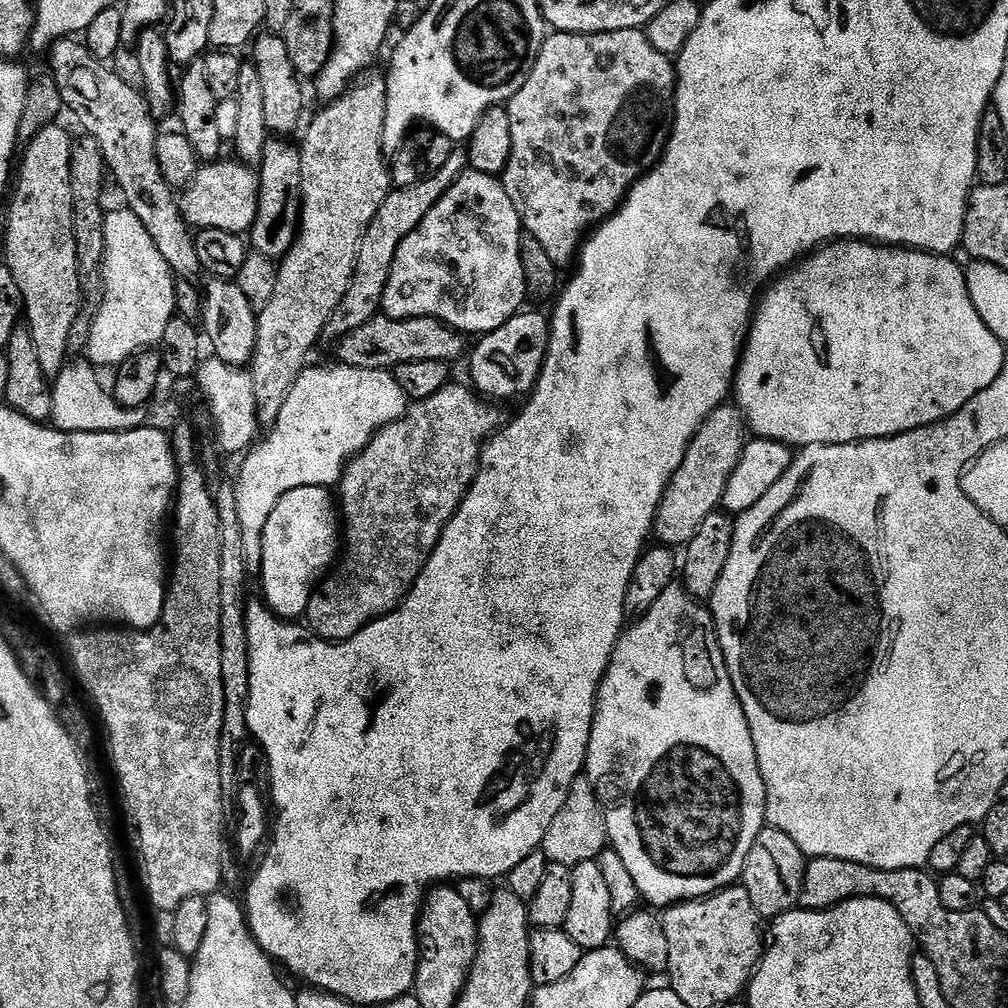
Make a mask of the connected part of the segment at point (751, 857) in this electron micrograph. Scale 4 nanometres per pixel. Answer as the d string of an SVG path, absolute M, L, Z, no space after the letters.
M766 826L758 834L758 838L754 838L754 846L750 846L750 854L746 858L742 886L746 894L750 894L750 902L754 902L754 910L758 910L760 917L775 918L793 911L799 905L805 863L806 857L802 850L798 850L798 842L794 842L790 834L782 834L782 830Z

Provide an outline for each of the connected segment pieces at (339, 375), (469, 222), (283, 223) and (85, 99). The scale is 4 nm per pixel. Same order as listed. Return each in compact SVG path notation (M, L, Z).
M337 363L335 367L309 366L304 369L294 382L290 394L286 394L282 414L278 414L276 421L267 429L268 437L245 458L244 465L240 468L240 477L234 480L238 522L242 526L242 550L246 554L249 573L259 573L262 562L262 534L266 530L266 522L270 522L270 514L274 514L274 506L278 506L280 499L290 494L290 490L298 490L302 486L331 489L339 485L349 460L360 453L384 425L392 424L408 413L409 398L402 394L402 386L398 386L391 371L383 368L362 370L341 363Z
M461 172L450 190L438 198L430 214L426 214L402 246L398 246L384 291L383 315L395 320L434 318L461 334L473 332L476 338L498 330L498 326L510 322L510 318L525 307L524 300L528 296L520 257L521 235L518 210L514 210L514 202L510 202L503 183L481 172Z
M269 138L266 150L262 150L262 162L258 166L260 177L260 198L258 200L258 214L254 218L250 229L250 248L258 254L266 254L266 258L277 262L288 255L294 246L296 235L300 232L300 203L302 202L302 158L300 149L288 138Z
M61 37L53 41L50 50L50 66L52 75L61 91L65 109L76 116L79 124L87 135L92 136L102 150L105 165L112 174L122 190L125 205L132 213L138 215L138 220L146 227L153 238L154 244L162 253L170 266L173 275L177 279L185 280L190 285L197 285L197 281L204 276L201 262L198 261L198 252L191 225L185 219L180 209L180 203L175 189L170 187L166 178L162 175L161 166L158 163L157 138L159 129L156 128L157 121L152 114L143 93L128 84L120 75L110 70L107 63L97 59L87 48L85 43L76 42L71 37Z

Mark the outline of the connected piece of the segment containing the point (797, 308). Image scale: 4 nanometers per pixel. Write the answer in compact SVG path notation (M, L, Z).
M837 240L805 256L764 289L740 353L734 381L734 400L743 412L753 437L777 440L796 450L815 444L857 444L859 440L890 438L937 424L962 410L962 406L966 406L974 394L982 394L982 390L986 390L986 386L998 378L1006 362L1004 348L1002 341L986 330L986 322L978 318L978 310L974 310L974 302L970 302L970 290L966 290L964 269L955 265L948 256L917 252L914 248L873 244L866 240Z

